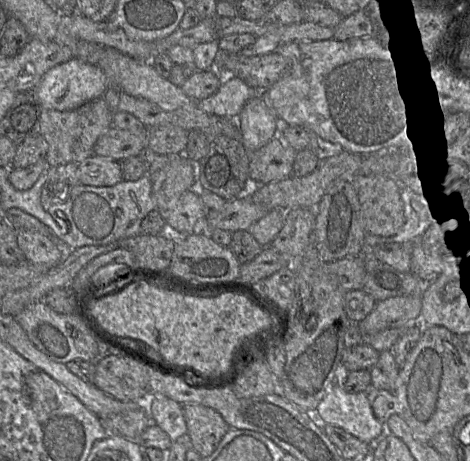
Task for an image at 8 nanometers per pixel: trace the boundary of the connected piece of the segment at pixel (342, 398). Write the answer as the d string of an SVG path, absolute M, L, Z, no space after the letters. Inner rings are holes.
M333 386L317 406L322 424L342 428L359 440L375 444L386 432L375 417L366 392L350 393Z

